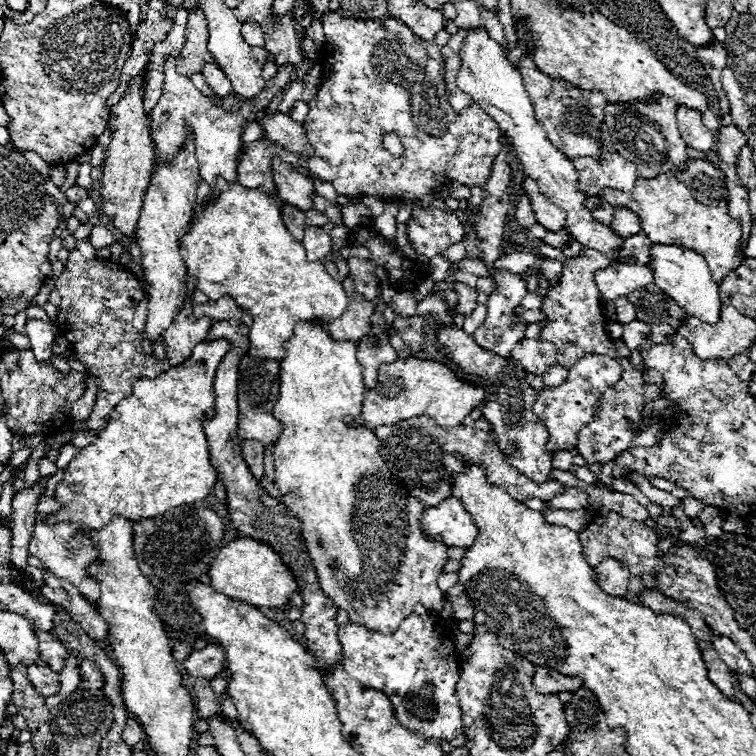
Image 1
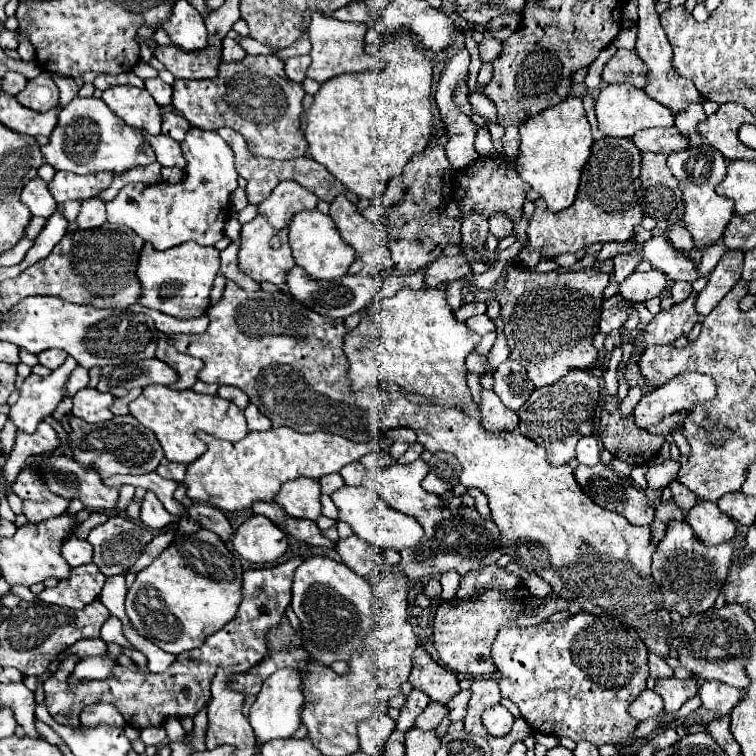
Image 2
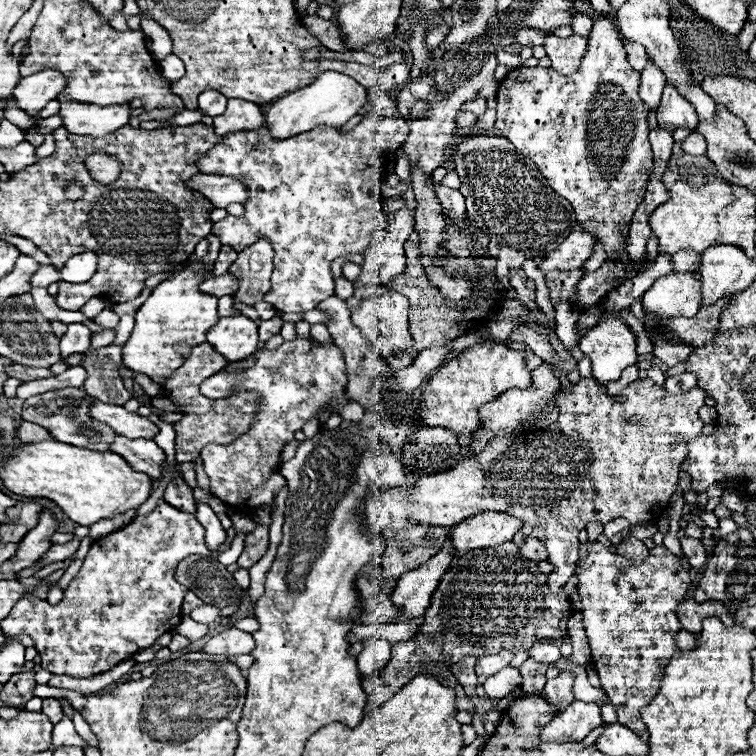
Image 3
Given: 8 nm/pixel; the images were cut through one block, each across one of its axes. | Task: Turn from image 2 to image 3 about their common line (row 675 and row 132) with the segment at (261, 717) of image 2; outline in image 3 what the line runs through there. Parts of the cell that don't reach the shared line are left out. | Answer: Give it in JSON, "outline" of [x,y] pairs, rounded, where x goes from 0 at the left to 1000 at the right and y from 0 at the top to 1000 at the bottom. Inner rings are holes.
{"outline":[[[431,93],[423,95],[407,114],[368,130],[352,151],[352,169],[357,169],[357,175],[362,175],[362,183],[368,185],[389,180],[394,175],[407,175],[423,164],[447,169],[458,164],[466,153],[479,151],[484,138],[487,138],[487,119],[479,119],[479,114],[468,108],[468,103],[460,101],[452,103],[450,95]]]}

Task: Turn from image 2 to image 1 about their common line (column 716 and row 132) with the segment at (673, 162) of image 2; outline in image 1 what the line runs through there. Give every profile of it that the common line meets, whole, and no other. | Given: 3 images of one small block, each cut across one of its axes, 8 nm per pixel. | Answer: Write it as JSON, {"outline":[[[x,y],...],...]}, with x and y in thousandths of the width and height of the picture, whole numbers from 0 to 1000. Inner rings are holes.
{"outline":[[[222,77],[217,85],[214,127],[198,148],[198,164],[201,164],[198,169],[201,169],[201,188],[206,196],[206,209],[225,214],[228,206],[241,196],[246,185],[246,167],[251,167],[259,180],[257,193],[259,193],[259,209],[265,217],[265,233],[278,243],[280,254],[286,254],[286,233],[294,233],[302,241],[312,241],[312,217],[315,217],[312,201],[320,196],[320,169],[333,156],[333,151],[347,146],[360,132],[360,127],[386,106],[389,95],[392,95],[392,87],[386,85],[368,90],[365,101],[352,108],[352,116],[341,127],[336,140],[323,135],[315,148],[299,148],[296,143],[286,143],[275,132],[275,127],[270,127],[262,116],[257,116],[257,111],[246,101],[235,98],[233,82]]]}

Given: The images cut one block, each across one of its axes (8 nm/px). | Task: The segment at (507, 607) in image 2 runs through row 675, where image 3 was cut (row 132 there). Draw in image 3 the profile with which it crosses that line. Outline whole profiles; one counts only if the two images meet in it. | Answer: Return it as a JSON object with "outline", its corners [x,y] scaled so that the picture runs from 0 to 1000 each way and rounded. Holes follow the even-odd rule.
{"outline":[[[607,148],[604,165],[612,169],[619,180],[608,180],[608,188],[601,196],[601,217],[603,228],[611,238],[608,254],[616,262],[619,286],[643,307],[648,323],[646,331],[656,341],[656,365],[672,384],[672,392],[680,394],[680,381],[675,378],[675,360],[688,357],[696,344],[717,341],[722,333],[730,333],[762,299],[762,288],[751,265],[743,265],[722,241],[722,235],[712,228],[709,217],[701,209],[690,206],[669,183],[640,175],[631,167],[631,156],[622,148]]]}

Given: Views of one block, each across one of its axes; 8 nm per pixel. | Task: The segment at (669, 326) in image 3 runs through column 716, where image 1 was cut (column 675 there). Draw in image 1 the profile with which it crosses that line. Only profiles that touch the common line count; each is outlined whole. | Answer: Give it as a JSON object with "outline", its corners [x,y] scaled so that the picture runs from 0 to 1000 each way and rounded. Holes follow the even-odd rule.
{"outline":[[[854,376],[852,381],[833,386],[828,394],[841,402],[841,418],[860,431],[860,450],[868,455],[876,455],[881,444],[894,442],[894,434],[907,418],[905,407],[899,407],[868,376]]]}

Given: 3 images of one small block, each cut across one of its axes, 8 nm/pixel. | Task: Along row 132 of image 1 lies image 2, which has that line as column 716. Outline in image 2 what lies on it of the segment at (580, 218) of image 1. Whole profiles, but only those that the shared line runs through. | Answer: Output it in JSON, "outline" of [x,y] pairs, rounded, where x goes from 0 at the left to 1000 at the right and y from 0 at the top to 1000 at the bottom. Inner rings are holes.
{"outline":[[[923,664],[907,680],[907,690],[915,696],[923,714],[937,722],[963,717],[974,701],[971,690],[958,677],[952,677],[944,664]]]}

